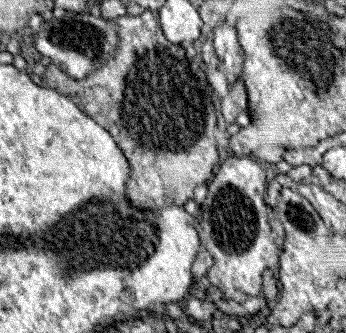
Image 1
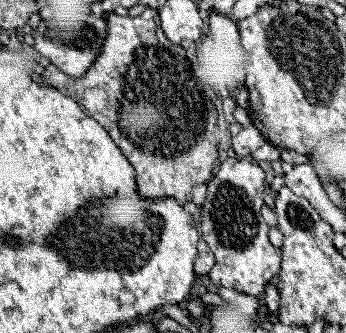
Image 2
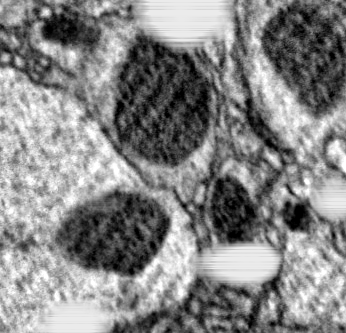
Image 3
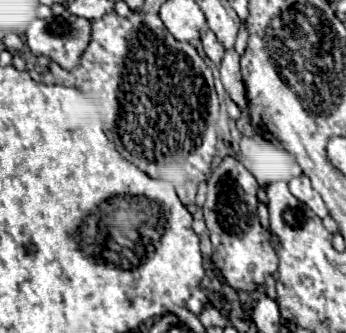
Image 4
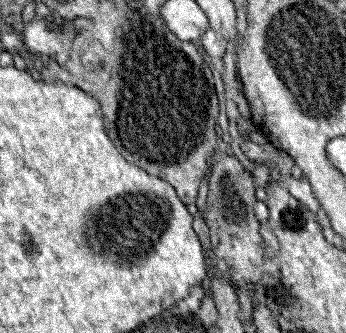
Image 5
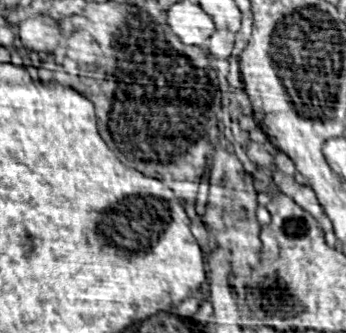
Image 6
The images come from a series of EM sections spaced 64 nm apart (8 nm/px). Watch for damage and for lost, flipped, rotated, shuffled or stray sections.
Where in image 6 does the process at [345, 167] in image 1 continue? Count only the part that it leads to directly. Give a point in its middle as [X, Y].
[342, 158]

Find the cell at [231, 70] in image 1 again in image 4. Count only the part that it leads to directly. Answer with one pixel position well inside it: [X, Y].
[221, 18]

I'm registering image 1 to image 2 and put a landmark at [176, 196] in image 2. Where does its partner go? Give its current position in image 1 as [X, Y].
[176, 196]

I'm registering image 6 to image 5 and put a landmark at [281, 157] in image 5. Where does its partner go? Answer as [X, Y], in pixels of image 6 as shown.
[281, 159]

